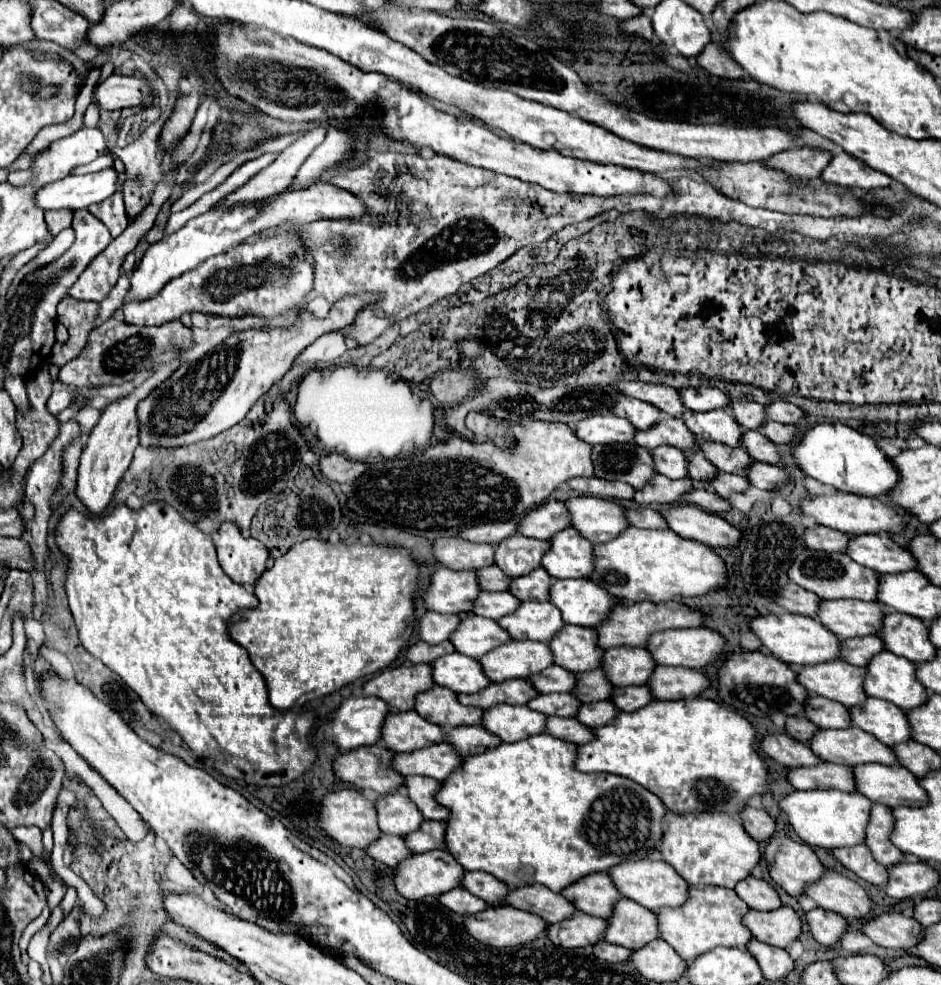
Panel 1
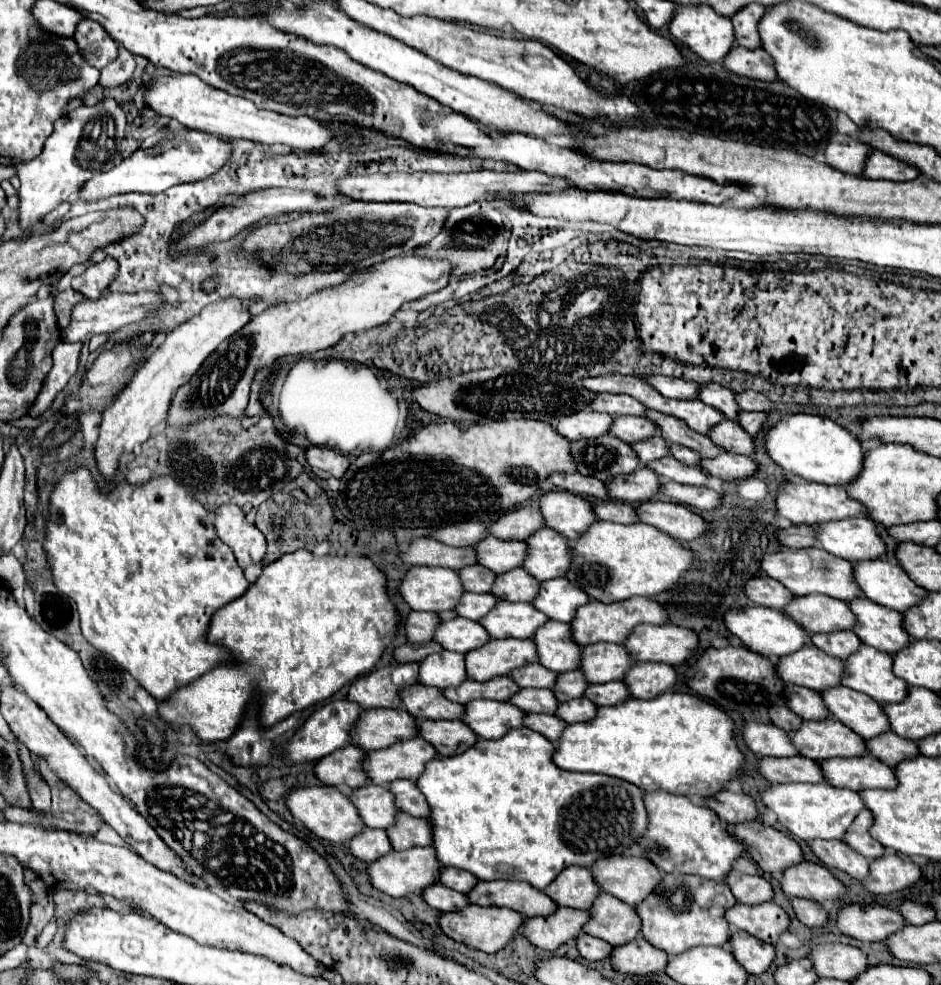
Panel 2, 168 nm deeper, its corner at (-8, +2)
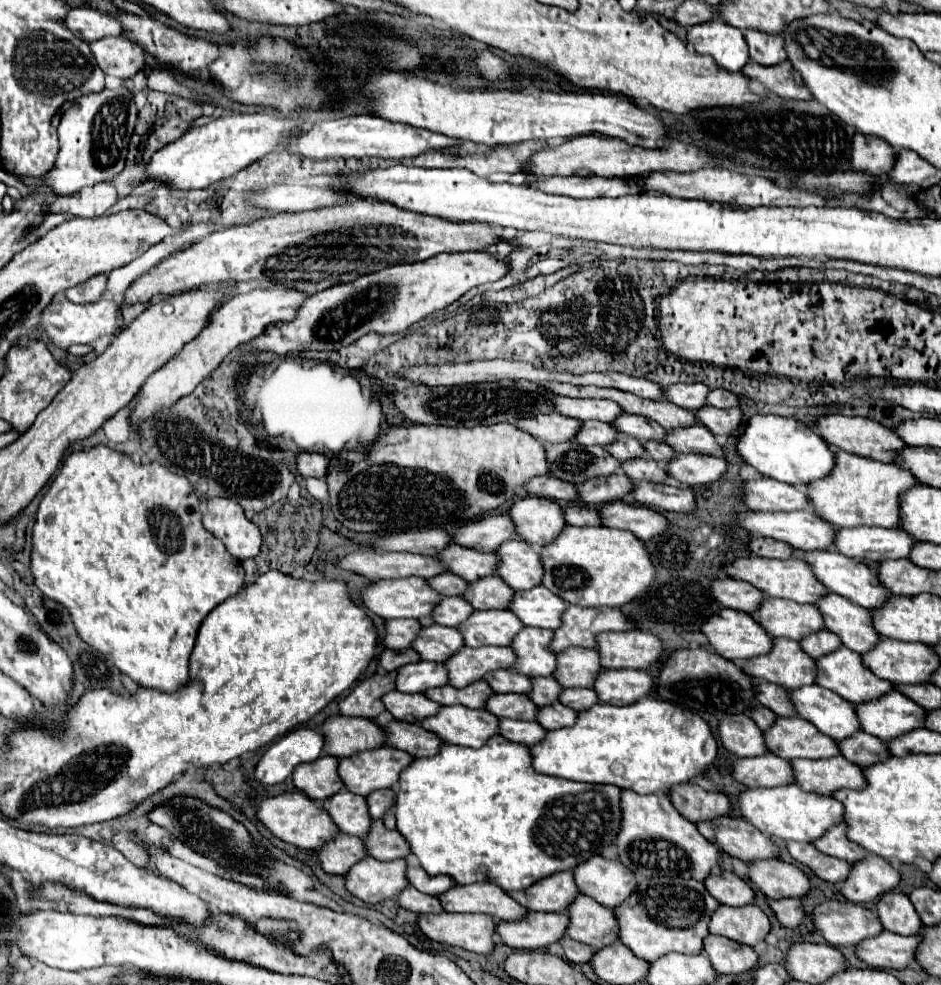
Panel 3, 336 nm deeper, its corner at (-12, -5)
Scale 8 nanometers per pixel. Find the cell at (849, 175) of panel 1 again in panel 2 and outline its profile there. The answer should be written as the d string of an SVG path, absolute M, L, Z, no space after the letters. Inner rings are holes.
M871 151L863 165L863 177L869 179L889 179L889 181L911 181L919 175L915 167L897 163L897 159L885 155L883 151Z

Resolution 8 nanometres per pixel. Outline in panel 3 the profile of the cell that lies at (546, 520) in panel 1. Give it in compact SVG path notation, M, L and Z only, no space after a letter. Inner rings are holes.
M495 514L455 528L453 544L473 548L479 552L495 552L501 542L513 536L515 536L513 522L505 514Z

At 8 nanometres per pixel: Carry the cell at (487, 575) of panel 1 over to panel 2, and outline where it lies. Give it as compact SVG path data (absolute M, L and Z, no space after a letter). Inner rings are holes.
M473 565L473 567L463 567L459 571L459 577L463 581L463 587L465 591L473 591L473 593L489 593L493 583L495 583L495 573L489 571L487 567L479 567L479 565Z

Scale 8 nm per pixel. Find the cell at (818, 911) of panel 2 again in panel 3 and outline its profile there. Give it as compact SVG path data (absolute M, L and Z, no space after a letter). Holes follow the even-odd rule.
M783 898L783 900L767 900L769 908L773 910L775 918L787 926L787 928L797 928L803 920L803 906L797 898Z

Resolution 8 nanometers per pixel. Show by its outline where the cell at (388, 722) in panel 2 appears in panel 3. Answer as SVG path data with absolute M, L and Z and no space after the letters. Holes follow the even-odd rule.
M331 716L321 724L321 734L325 734L323 754L345 758L363 750L373 750L383 744L383 732L373 720Z

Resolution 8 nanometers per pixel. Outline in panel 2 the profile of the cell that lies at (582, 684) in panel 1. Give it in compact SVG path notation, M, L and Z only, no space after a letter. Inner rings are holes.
M569 671L569 673L559 673L557 685L553 687L553 691L555 691L557 699L569 701L569 699L583 697L585 687L589 687L585 683L585 675L581 675L581 671Z

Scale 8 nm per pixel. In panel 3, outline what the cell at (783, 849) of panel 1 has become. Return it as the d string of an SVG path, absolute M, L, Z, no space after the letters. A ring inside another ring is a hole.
M721 816L697 822L697 830L709 842L711 842L711 828L713 828L713 844L733 858L751 862L777 856L777 846L769 840L769 836L761 834L753 824L749 824L743 818Z

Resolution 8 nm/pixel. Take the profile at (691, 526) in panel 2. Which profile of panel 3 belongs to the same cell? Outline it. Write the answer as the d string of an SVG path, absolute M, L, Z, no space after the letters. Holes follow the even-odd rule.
M609 502L599 508L601 526L633 532L639 540L649 540L667 528L667 520L651 508L627 502Z

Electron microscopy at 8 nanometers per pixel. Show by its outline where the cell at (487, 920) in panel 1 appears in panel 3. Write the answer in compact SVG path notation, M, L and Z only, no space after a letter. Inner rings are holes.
M419 914L417 916L417 926L419 930L435 942L449 944L449 946L459 946L463 950L475 952L475 954L489 954L493 952L493 936L495 936L495 922L487 914Z

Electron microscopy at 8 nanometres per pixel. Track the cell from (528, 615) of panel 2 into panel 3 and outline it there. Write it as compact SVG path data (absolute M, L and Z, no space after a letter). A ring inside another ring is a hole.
M479 610L473 612L457 630L465 638L465 646L509 646L513 636L521 630L511 610Z

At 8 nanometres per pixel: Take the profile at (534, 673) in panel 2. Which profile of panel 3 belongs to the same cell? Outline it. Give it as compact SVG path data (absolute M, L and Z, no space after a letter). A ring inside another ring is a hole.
M495 670L493 674L485 674L485 682L497 694L501 694L501 692L527 694L531 690L531 678L527 678L523 674L517 674L513 670Z

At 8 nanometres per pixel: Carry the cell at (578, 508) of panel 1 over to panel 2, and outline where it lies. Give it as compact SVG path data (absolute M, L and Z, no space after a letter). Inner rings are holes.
M549 491L541 497L539 507L545 517L545 525L559 531L569 541L577 539L589 523L597 523L599 519L593 515L593 503L589 499L569 495L567 491Z

